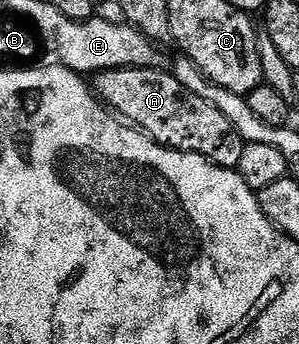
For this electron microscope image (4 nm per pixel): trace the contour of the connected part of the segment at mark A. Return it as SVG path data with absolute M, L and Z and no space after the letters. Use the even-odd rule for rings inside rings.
M114 68L94 77L93 91L112 112L144 131L152 140L178 152L204 156L222 168L238 169L245 141L217 106L193 94L170 72L153 68Z

